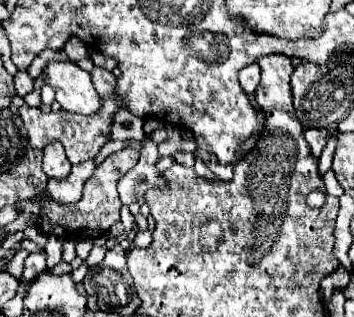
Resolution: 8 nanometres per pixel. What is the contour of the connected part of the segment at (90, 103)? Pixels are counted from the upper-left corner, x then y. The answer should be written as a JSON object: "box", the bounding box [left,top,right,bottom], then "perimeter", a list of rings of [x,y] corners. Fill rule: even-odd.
{"box":[42,62,100,114],"perimeter":[[[48,62],[42,70],[44,82],[56,92],[56,102],[66,112],[94,114],[100,108],[100,96],[94,90],[90,72],[80,70],[74,62]]]}

